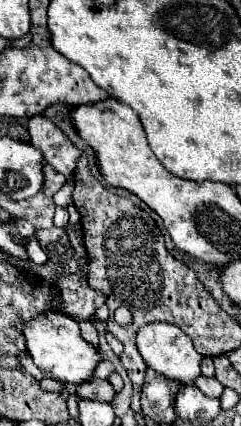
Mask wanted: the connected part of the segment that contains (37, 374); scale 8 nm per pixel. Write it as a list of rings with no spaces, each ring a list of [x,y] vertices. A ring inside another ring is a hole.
[[[21,353],[19,362],[21,366],[37,380],[40,381],[43,379],[43,373],[37,368],[37,366],[35,366],[33,360],[28,354]]]

